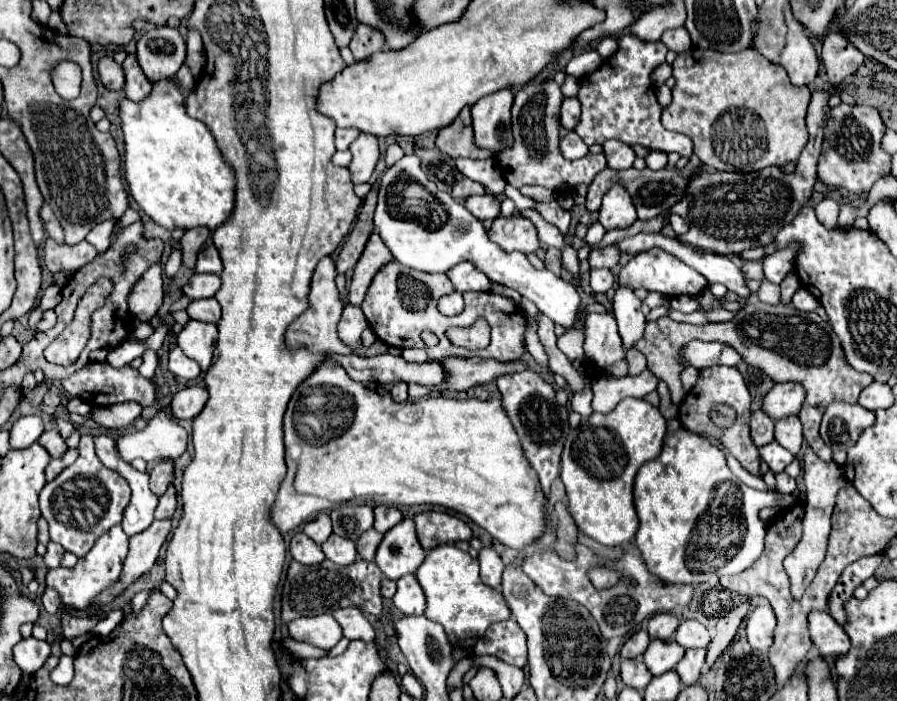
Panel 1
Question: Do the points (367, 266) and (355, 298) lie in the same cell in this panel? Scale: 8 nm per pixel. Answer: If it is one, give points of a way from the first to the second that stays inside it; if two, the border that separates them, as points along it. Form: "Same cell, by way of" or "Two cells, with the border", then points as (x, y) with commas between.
Same cell, by way of (360, 281)

